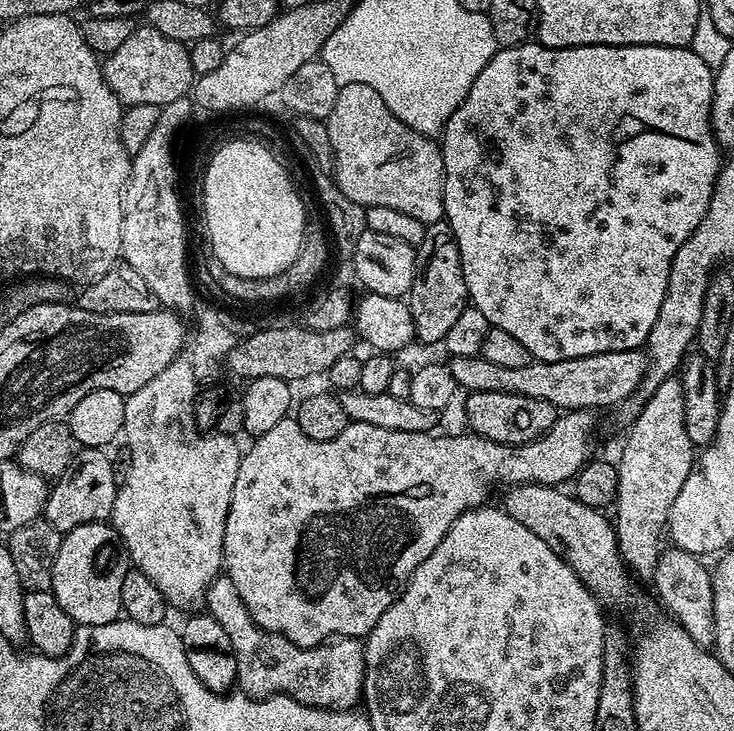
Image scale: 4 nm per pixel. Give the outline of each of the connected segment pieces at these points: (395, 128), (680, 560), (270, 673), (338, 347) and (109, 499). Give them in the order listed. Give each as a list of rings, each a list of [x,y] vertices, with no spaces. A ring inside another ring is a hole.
[[[361,84],[343,85],[326,123],[332,147],[335,184],[346,198],[364,209],[387,206],[402,214],[410,214],[410,218],[418,218],[418,222],[427,225],[444,219],[444,163],[439,143],[418,134],[406,126],[406,122],[399,120],[390,106],[378,98],[378,90],[370,90],[370,86]]]
[[[668,546],[661,551],[658,566],[650,581],[656,587],[660,600],[669,617],[694,638],[694,642],[708,646],[714,638],[714,610],[712,609],[712,574],[701,557],[690,554],[675,546]]]
[[[226,574],[213,580],[204,596],[207,615],[218,618],[226,634],[230,634],[230,646],[236,659],[236,684],[239,691],[252,697],[253,700],[264,700],[268,696],[286,695],[315,708],[338,708],[352,710],[361,703],[364,694],[364,675],[366,674],[366,658],[364,657],[364,640],[359,636],[338,636],[313,648],[303,648],[280,634],[267,632],[258,627],[248,617],[246,604],[234,582]]]
[[[282,326],[280,328],[260,328],[255,334],[234,346],[225,357],[225,365],[241,380],[254,377],[282,378],[289,382],[304,380],[318,374],[327,373],[339,358],[349,355],[356,343],[353,327],[338,327],[333,330],[314,331],[303,326]]]
[[[80,448],[68,463],[67,470],[55,477],[48,489],[48,500],[42,515],[50,526],[65,533],[78,526],[107,521],[111,517],[118,487],[118,472],[116,476],[116,468],[108,454],[98,448]]]

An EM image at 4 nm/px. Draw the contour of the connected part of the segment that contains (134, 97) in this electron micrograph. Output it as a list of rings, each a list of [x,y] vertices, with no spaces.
[[[136,26],[118,50],[103,57],[104,77],[121,105],[152,103],[161,106],[172,103],[187,97],[192,91],[194,75],[192,56],[188,52],[191,52],[189,45],[174,42],[174,38],[166,38],[153,28]]]

